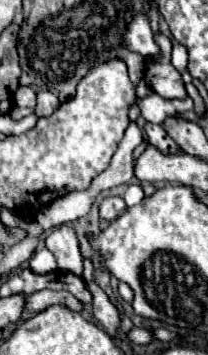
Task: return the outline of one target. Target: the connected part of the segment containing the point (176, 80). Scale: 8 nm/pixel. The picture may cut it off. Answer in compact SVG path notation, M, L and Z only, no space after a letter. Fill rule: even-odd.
M155 33L155 43L159 45L159 55L147 59L143 81L165 99L185 99L187 91L181 73L171 65L171 39Z

